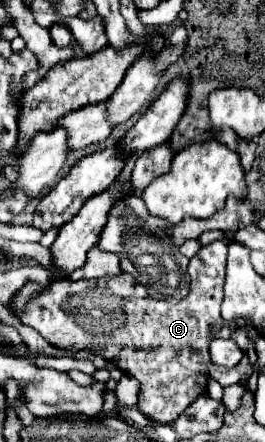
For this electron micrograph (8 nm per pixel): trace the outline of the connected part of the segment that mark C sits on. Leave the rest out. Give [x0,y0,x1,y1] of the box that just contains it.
[19,241,227,425]

